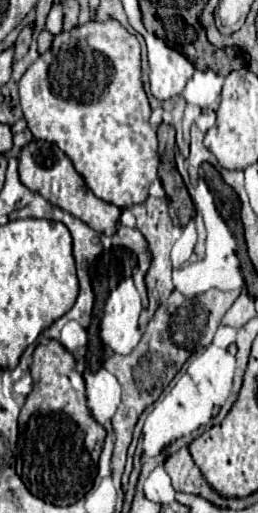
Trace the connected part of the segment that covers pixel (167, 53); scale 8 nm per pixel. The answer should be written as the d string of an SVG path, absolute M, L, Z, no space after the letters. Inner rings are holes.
M145 35L149 49L149 83L151 93L159 99L175 99L185 89L187 81L193 77L193 63L179 51L165 45L163 39L155 35Z

